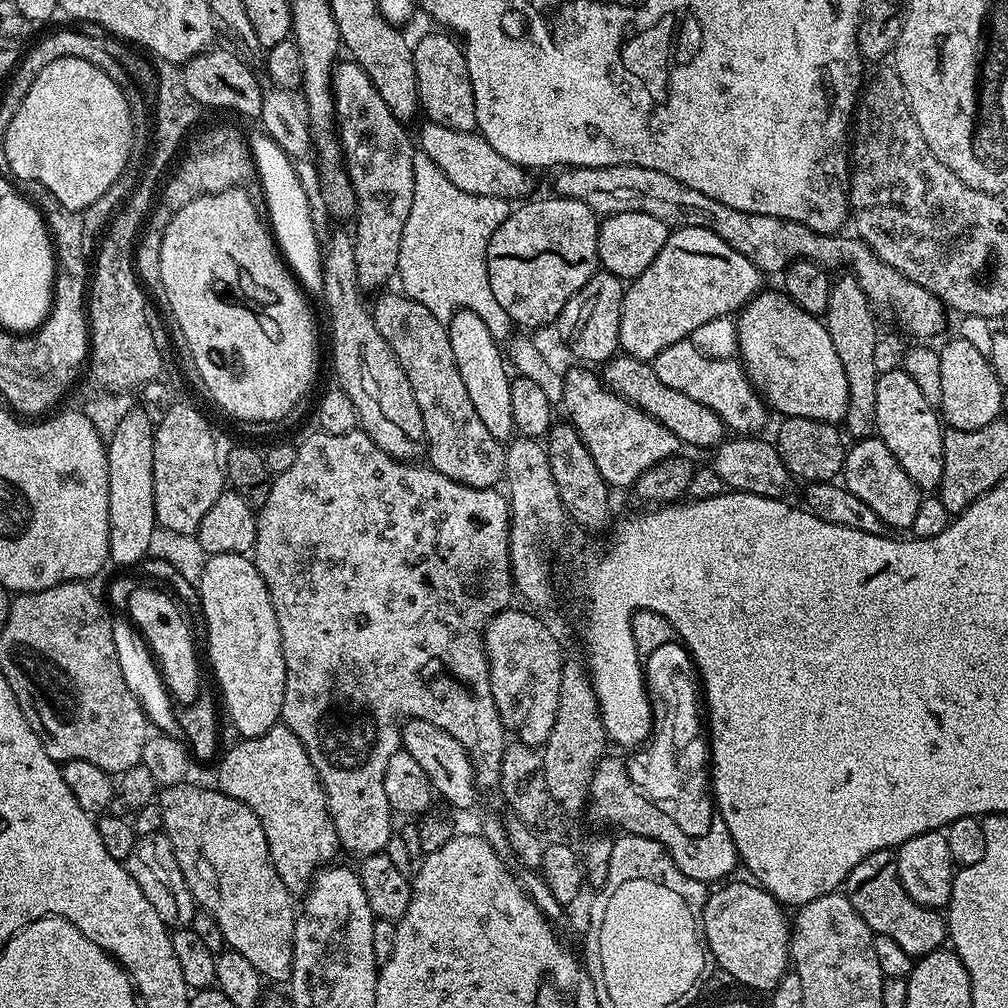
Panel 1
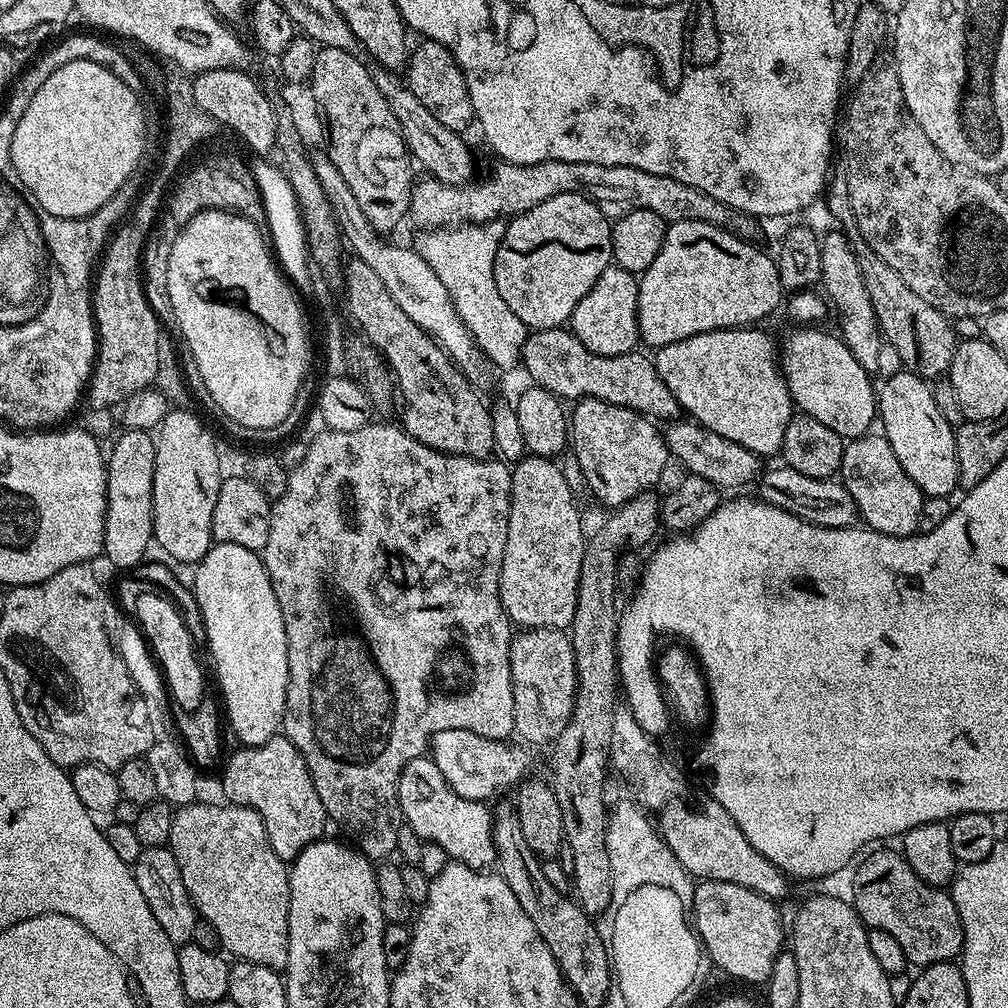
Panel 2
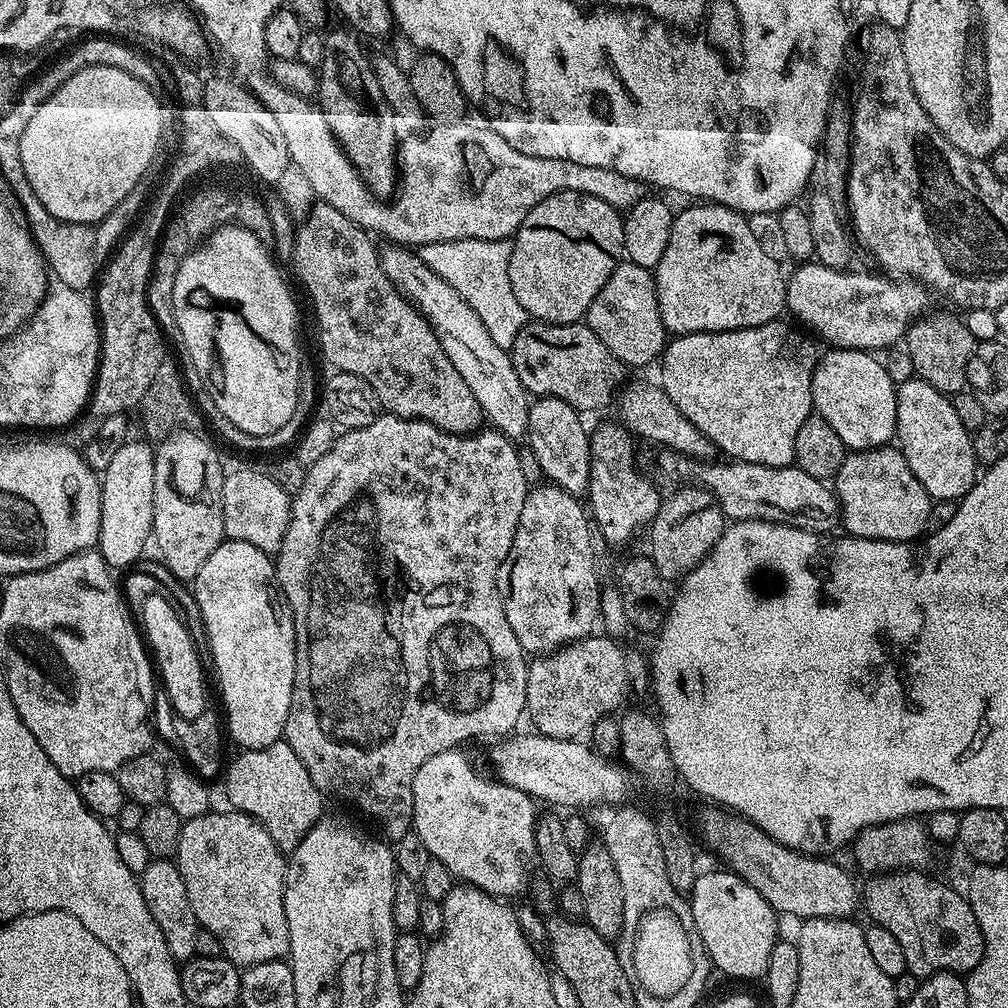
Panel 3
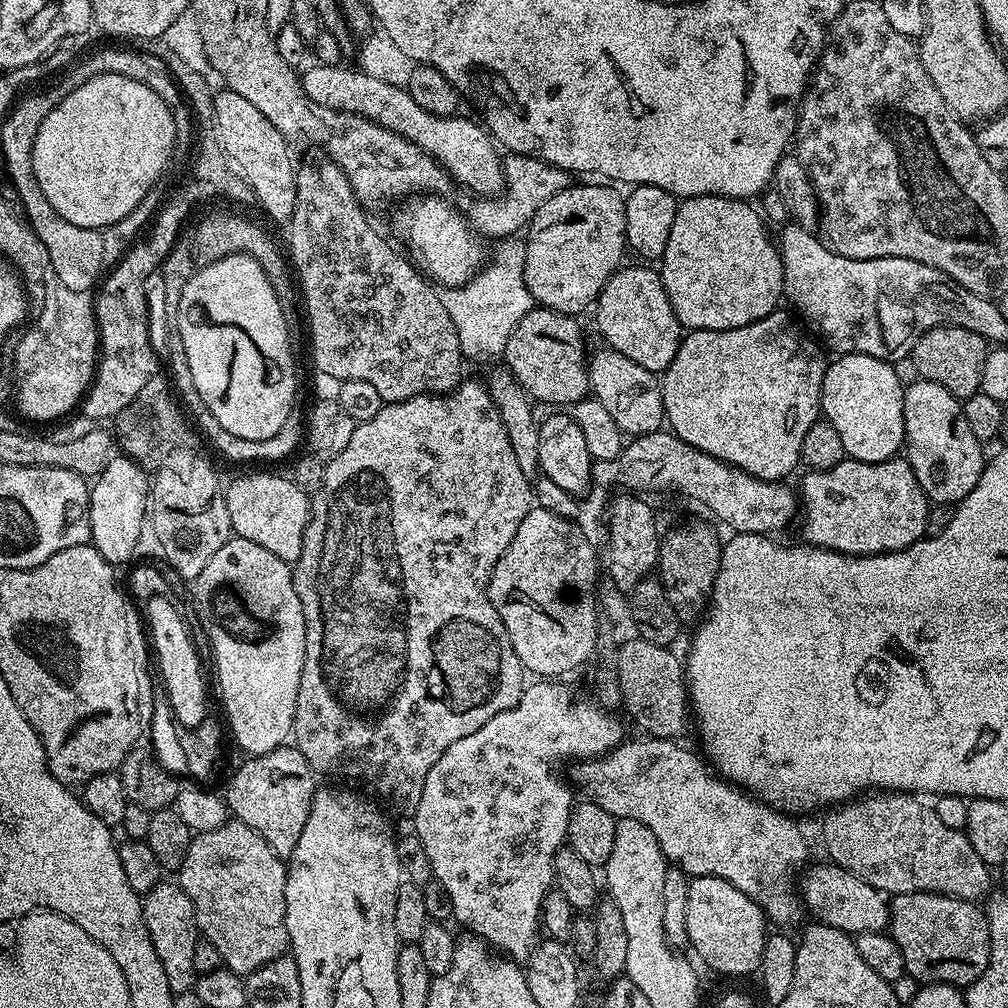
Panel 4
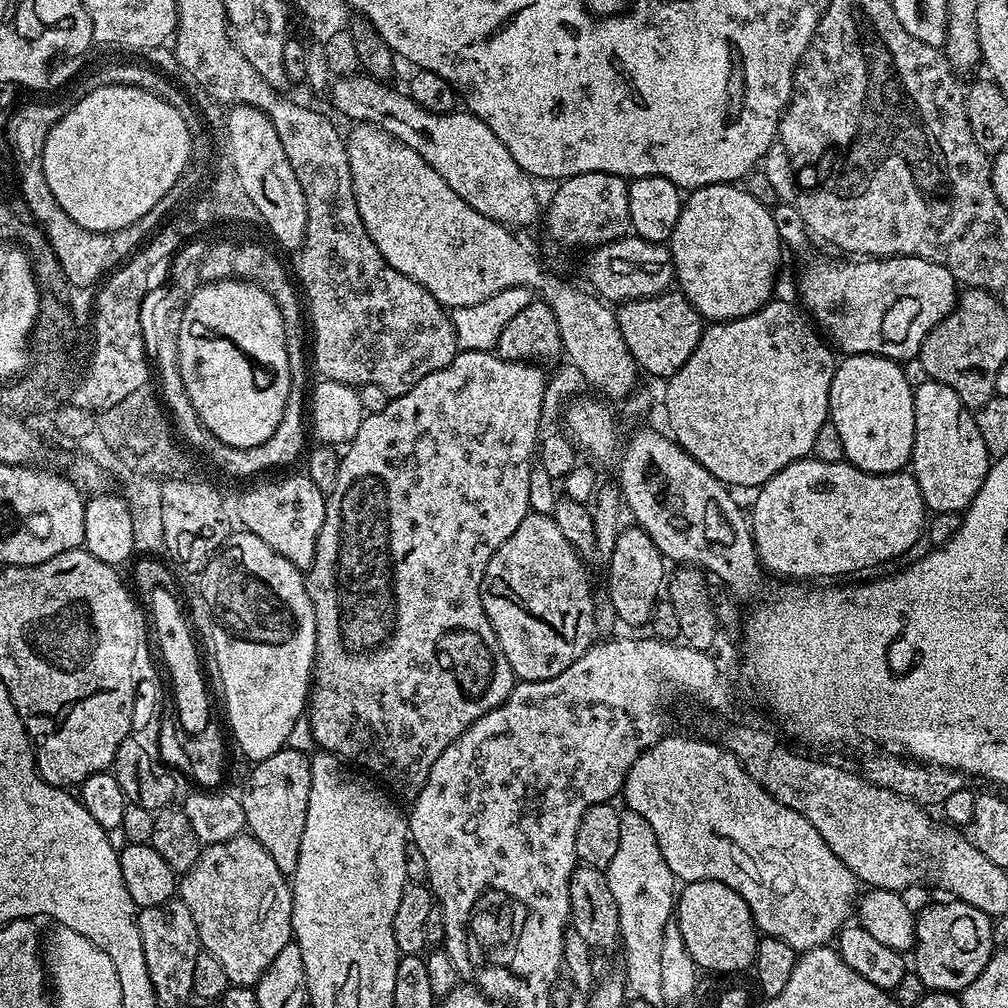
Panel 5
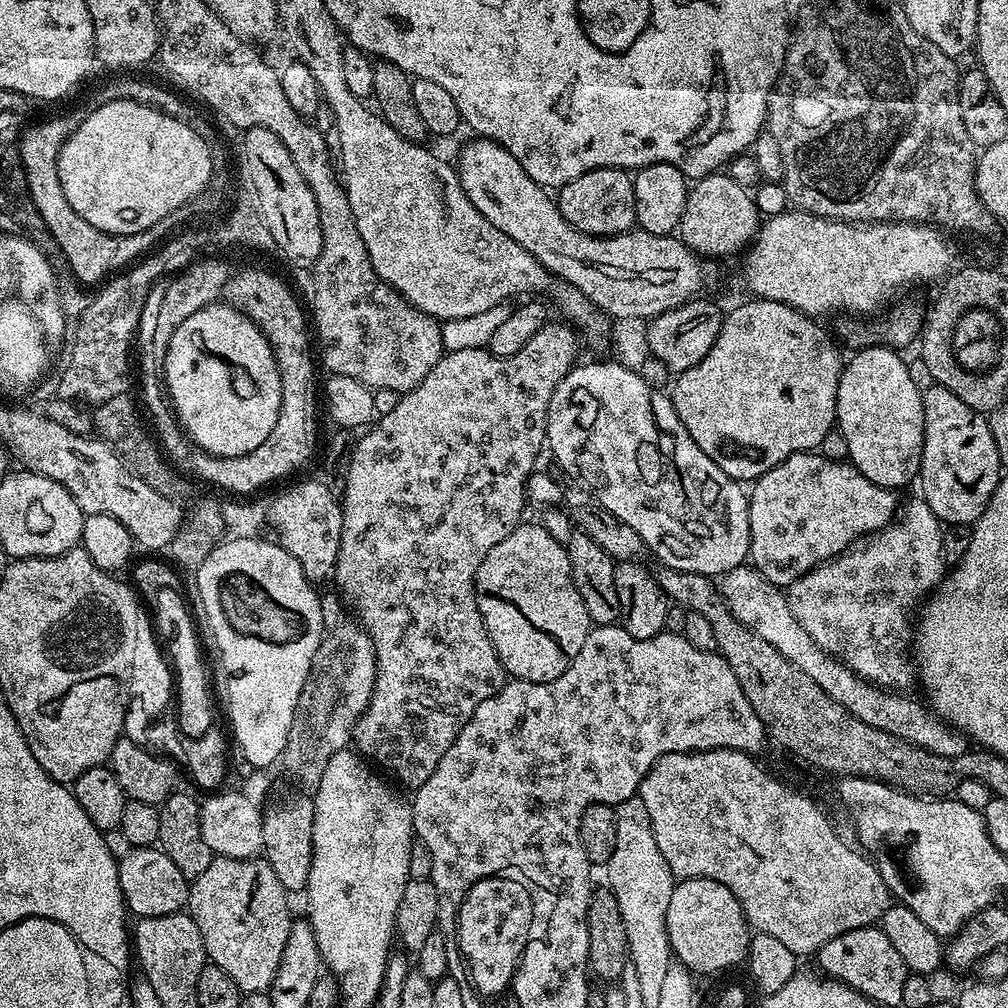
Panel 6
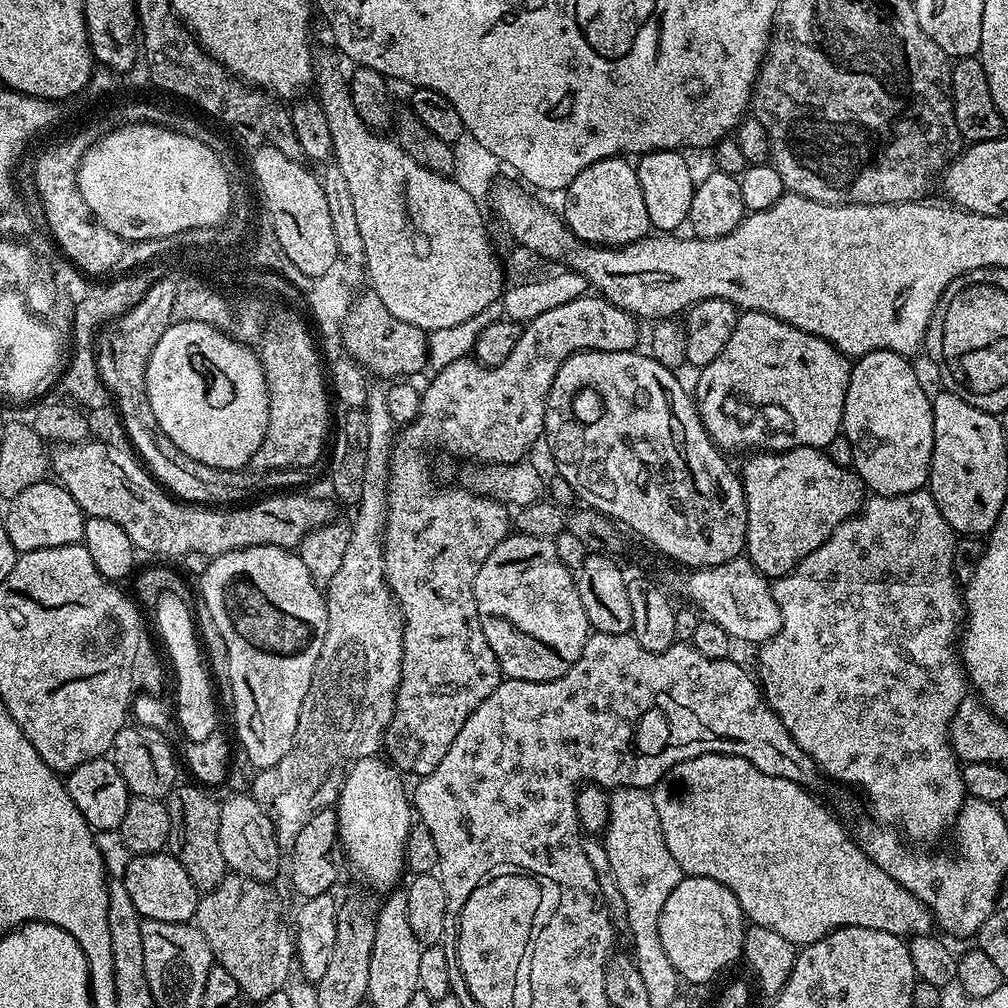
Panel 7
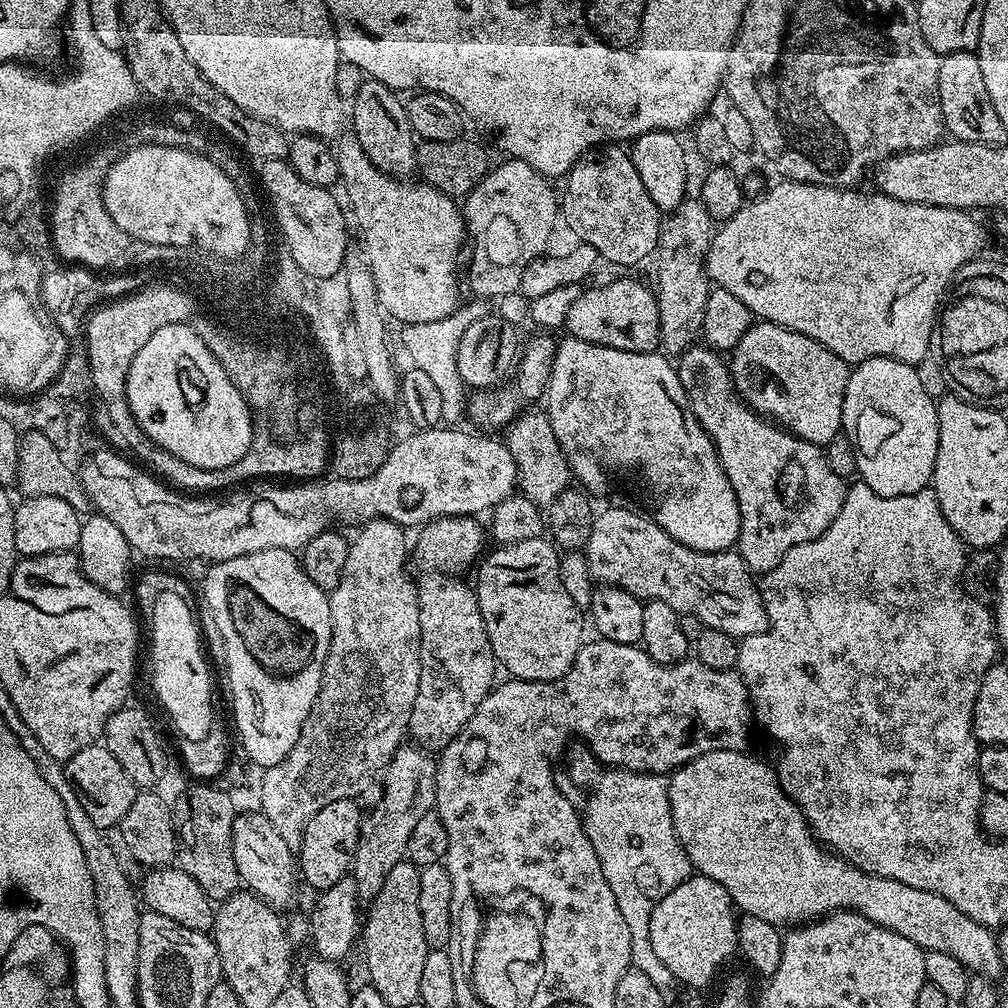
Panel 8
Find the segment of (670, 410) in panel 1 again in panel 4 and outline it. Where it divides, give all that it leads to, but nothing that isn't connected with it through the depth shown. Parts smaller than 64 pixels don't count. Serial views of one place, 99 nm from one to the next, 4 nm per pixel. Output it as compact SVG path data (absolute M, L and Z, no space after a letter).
M533 306L514 326L510 338L506 342L502 353L502 360L505 360L507 371L512 373L516 383L528 393L533 401L541 400L544 404L564 404L571 406L579 400L589 395L588 387L588 361L589 357L584 356L584 336L580 333L580 328L576 325L577 317L567 312L555 312L549 308Z

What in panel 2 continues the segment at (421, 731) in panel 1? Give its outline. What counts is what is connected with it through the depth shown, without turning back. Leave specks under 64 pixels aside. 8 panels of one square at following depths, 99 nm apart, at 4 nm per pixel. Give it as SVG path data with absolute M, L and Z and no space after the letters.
M442 730L432 735L430 755L438 770L442 770L442 778L446 778L458 795L467 800L488 802L495 792L515 789L529 775L528 767L532 764L529 749L510 745L503 740L482 738L474 734L474 730Z

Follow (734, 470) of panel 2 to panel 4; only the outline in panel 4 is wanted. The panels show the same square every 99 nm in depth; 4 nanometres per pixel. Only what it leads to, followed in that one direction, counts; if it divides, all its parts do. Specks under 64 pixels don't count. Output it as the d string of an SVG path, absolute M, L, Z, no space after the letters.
M600 346L596 353L591 353L588 361L588 387L591 395L614 418L622 433L635 438L661 431L665 423L661 381L657 373L638 366L638 362L630 362L626 354L618 354L607 346Z

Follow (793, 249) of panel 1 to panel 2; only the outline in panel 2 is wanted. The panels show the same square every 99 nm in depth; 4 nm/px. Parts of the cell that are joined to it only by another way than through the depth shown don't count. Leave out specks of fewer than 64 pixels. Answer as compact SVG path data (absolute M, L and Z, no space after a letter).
M547 160L546 162L538 162L537 164L510 164L507 162L497 163L497 168L485 178L484 181L473 182L470 184L444 184L441 180L433 180L431 178L417 179L412 186L412 207L410 209L410 220L417 224L417 229L431 230L433 228L451 228L458 224L487 224L490 220L498 220L501 218L511 218L520 216L526 210L530 210L534 206L538 206L542 202L546 202L546 198L554 198L554 194L566 194L567 192L577 192L582 194L587 200L593 200L598 206L598 210L602 210L602 214L610 221L618 221L626 214L631 212L653 212L660 216L661 221L668 224L677 224L683 220L690 222L710 222L710 226L718 226L719 228L727 228L729 232L741 238L752 238L756 232L757 221L749 216L747 212L740 212L736 208L728 208L726 202L718 202L718 198L710 198L710 194L702 194L702 190L698 190L694 186L686 186L686 182L678 182L678 178L666 178L658 174L646 174L646 170L634 170L630 166L602 166L594 162L562 162L561 160Z

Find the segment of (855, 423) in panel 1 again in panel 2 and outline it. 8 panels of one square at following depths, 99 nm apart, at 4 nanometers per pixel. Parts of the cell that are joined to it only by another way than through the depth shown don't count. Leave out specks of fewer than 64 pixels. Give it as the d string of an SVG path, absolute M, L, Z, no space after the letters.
M835 231L823 233L820 241L822 292L830 301L831 307L833 304L840 311L840 339L848 347L850 354L854 354L854 358L858 358L861 366L872 374L878 366L878 350L882 343L880 321L876 319L872 295L866 290L866 282L862 282L862 270L858 266L858 258L850 246L847 235L843 231Z

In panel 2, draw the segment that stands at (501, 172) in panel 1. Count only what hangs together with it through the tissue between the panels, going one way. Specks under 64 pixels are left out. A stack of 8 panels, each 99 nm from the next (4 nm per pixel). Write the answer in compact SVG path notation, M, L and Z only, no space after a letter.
M372 68L374 86L382 90L382 98L390 106L390 114L400 127L402 138L406 142L409 153L417 165L425 168L427 175L433 180L441 180L444 184L470 184L473 183L476 172L476 160L472 157L472 152L468 149L465 137L458 132L452 132L450 126L442 126L422 102L418 102L418 97L414 95L414 90L407 86L405 77L397 74L391 68Z

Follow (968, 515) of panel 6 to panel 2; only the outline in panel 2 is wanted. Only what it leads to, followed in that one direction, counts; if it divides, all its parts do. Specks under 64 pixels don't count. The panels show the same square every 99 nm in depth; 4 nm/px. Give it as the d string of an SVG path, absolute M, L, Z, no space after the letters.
M902 370L887 377L878 388L878 424L890 442L890 450L902 462L902 470L914 478L925 496L947 496L957 491L960 482L958 450L954 426L942 418L934 402L933 385L915 372Z

